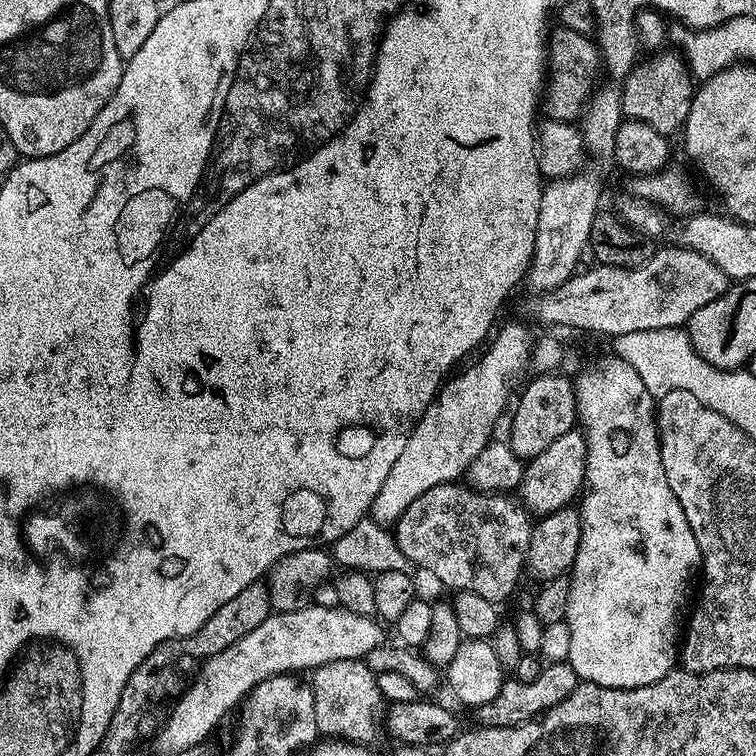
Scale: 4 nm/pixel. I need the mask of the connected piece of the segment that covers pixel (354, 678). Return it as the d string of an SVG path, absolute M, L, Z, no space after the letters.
M364 660L330 662L315 669L311 676L314 718L319 735L347 740L349 744L375 745L376 735L382 732L382 697L376 685L376 673L368 669L367 663Z

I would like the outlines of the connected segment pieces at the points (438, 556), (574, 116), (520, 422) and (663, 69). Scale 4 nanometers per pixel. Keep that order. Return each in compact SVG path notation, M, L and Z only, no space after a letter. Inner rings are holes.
M453 482L451 484L443 484L442 486L434 486L434 490L426 490L426 494L422 494L422 498L414 498L414 502L410 502L410 506L406 506L406 512L396 520L394 535L397 545L417 569L422 570L422 568L429 568L429 570L432 571L433 578L441 580L446 587L452 588L451 590L482 594L482 598L486 598L491 604L497 606L503 605L503 600L515 590L516 583L520 580L520 572L522 574L525 571L527 548L530 546L534 525L533 517L530 515L528 509L524 507L519 499L513 498L513 500L511 500L512 498L511 495L503 492L480 492L478 489L464 482Z
M563 26L557 29L557 32L555 29L551 33L548 45L548 75L546 91L542 97L542 112L549 120L576 122L583 117L588 101L592 99L601 83L600 49L592 36L583 36Z
M559 371L533 375L533 380L525 386L516 409L515 404L511 409L512 429L506 433L506 439L512 445L514 454L525 462L542 454L546 446L552 445L567 431L577 427L576 385L571 379L567 380L560 375Z
M666 51L653 55L653 60L641 59L623 78L620 111L627 119L646 122L646 126L654 126L658 134L671 137L672 132L679 133L683 129L687 115L690 114L694 77L688 71L683 55L676 53L675 56Z

